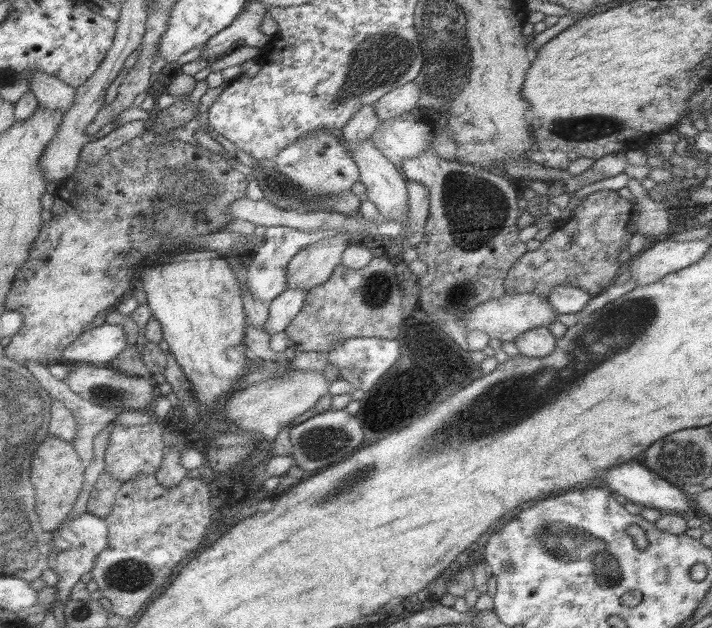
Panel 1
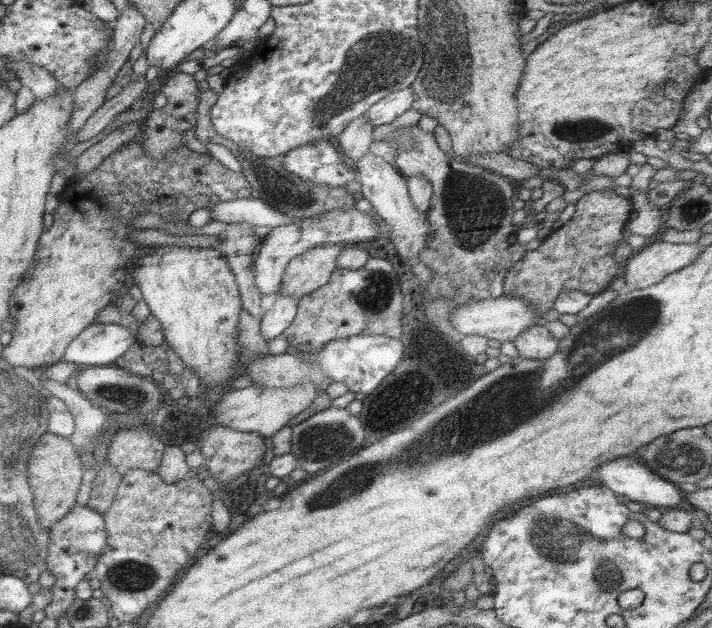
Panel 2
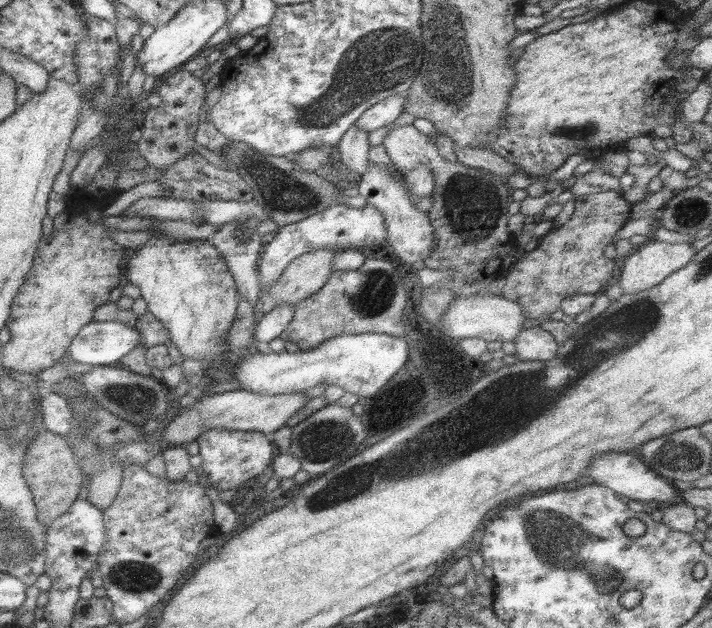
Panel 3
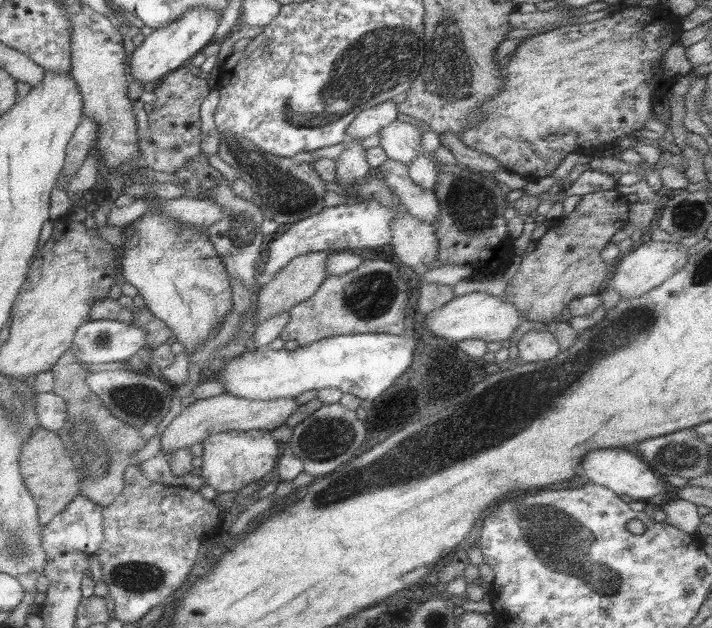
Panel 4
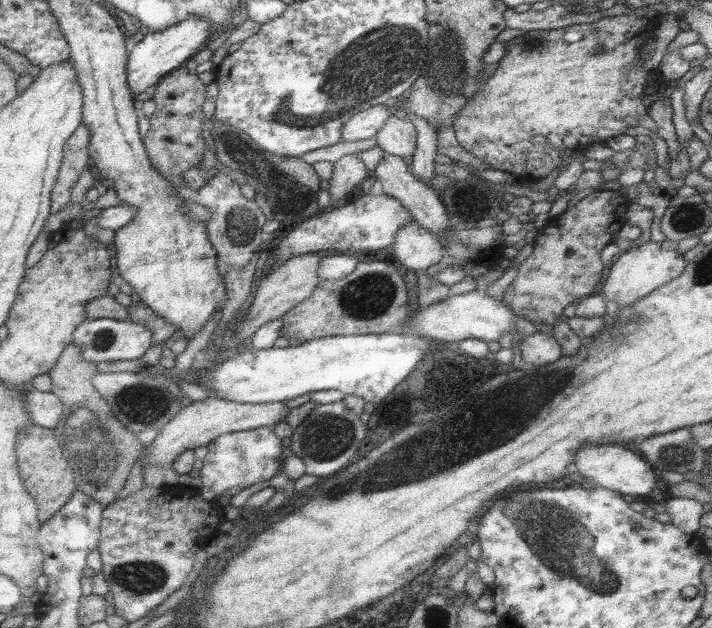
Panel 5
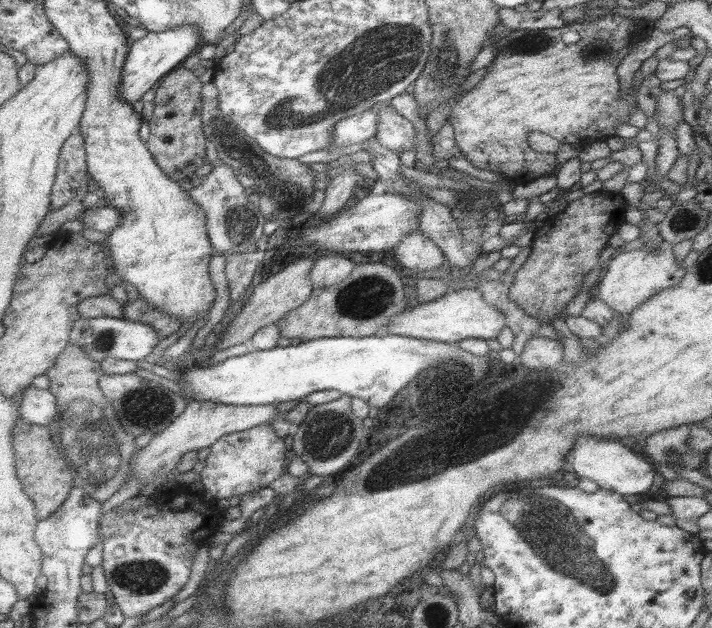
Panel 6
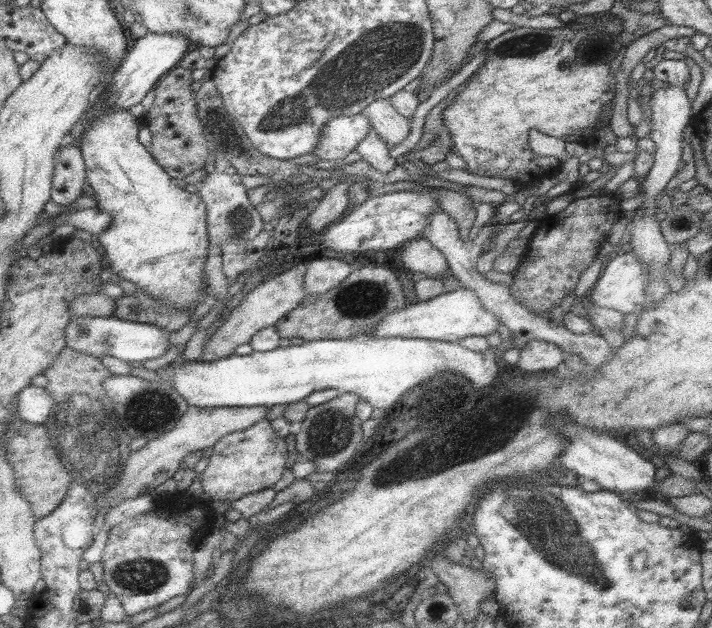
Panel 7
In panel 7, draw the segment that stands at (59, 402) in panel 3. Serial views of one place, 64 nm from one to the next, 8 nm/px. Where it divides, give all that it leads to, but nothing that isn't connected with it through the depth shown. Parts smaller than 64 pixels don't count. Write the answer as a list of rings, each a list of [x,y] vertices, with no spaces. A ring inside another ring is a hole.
[[[26,386],[16,396],[18,416],[26,422],[43,425],[54,410],[54,397],[44,387]]]

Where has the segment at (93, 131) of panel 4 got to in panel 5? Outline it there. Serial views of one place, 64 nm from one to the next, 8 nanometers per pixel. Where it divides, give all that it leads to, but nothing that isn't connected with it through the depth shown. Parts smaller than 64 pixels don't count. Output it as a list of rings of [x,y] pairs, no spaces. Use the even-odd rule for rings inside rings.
[[[81,123],[64,145],[61,168],[56,185],[51,191],[51,213],[58,213],[70,204],[70,189],[76,184],[90,160],[90,136],[90,129]]]

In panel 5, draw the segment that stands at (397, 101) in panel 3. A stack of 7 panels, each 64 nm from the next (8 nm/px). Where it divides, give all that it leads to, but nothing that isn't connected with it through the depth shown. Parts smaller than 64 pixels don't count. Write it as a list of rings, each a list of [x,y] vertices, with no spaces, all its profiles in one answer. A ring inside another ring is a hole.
[[[393,103],[376,105],[355,114],[342,126],[342,140],[357,141],[377,136],[378,131],[395,111]]]

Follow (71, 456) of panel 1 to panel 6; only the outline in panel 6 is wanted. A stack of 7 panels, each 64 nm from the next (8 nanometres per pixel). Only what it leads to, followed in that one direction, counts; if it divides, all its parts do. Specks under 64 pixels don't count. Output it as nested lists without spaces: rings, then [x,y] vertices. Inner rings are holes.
[[[23,419],[18,420],[12,428],[12,447],[14,447],[16,457],[17,477],[26,495],[32,499],[39,520],[48,518],[58,507],[62,506],[74,486],[73,472],[70,471],[69,464],[62,457],[57,442],[53,436],[50,436],[48,428],[50,427],[44,428],[44,426],[30,424]]]

